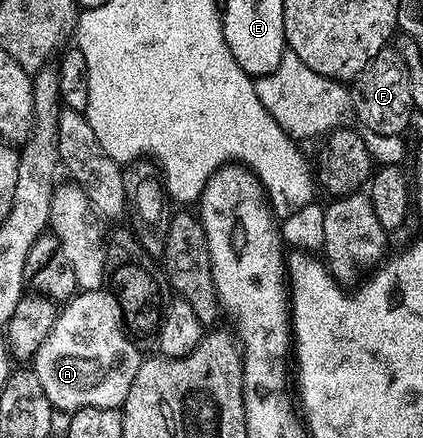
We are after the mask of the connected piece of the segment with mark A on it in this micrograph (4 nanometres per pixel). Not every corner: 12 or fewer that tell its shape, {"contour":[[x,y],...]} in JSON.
{"contour":[[108,289],[60,307],[31,368],[54,411],[124,407],[143,361]]}

